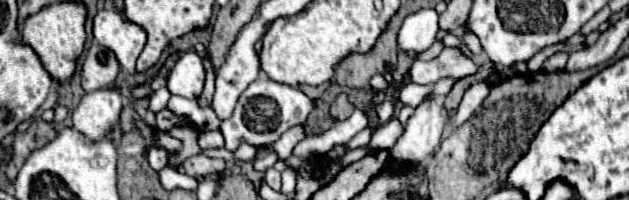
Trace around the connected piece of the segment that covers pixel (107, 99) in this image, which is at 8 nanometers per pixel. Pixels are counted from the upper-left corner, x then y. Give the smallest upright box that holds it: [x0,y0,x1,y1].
[73,89,123,141]

